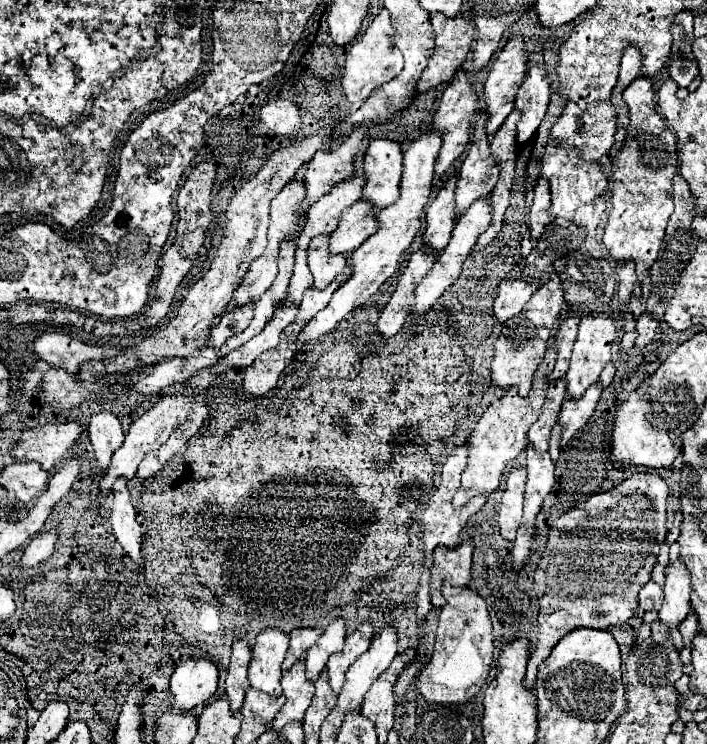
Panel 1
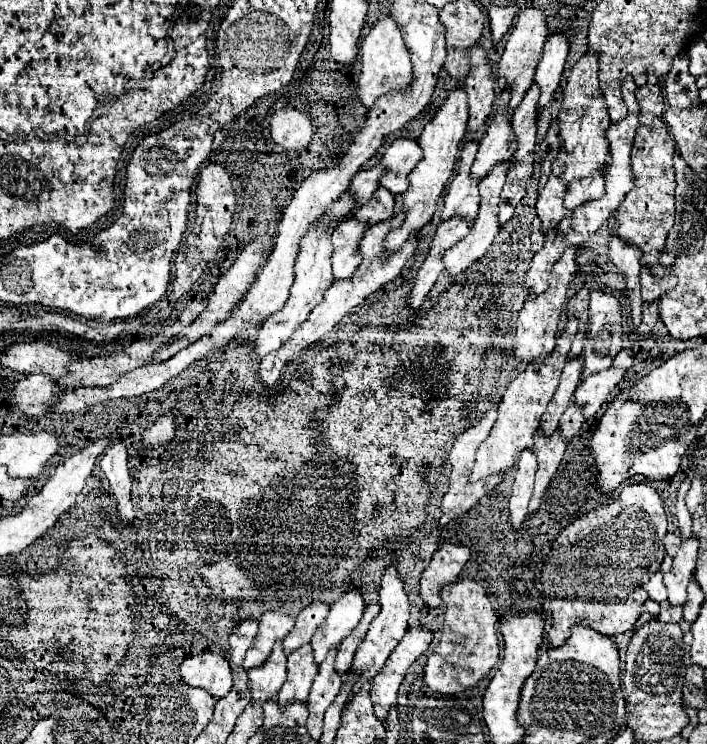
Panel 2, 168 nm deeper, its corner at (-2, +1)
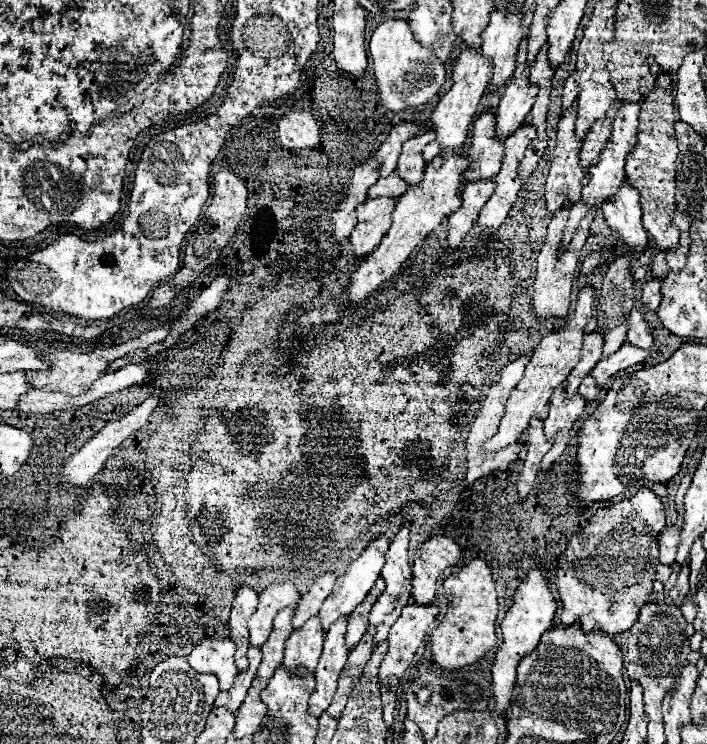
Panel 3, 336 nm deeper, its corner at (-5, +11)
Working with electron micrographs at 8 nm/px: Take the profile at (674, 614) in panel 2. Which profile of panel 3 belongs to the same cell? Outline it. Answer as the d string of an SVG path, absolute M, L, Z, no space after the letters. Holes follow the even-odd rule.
M686 559L686 563L682 565L682 569L680 569L680 573L678 573L678 581L676 581L676 585L669 593L669 597L671 601L677 601L680 599L684 599L686 595L688 595L688 575L690 575L690 563L688 563L690 559Z

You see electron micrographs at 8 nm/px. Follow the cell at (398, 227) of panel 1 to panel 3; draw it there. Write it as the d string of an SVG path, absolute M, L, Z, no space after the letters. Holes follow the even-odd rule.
M462 49L456 65L454 65L454 73L452 73L452 89L440 99L440 103L436 105L436 109L432 111L432 123L434 123L434 131L436 131L436 139L432 143L426 145L424 149L424 159L430 163L442 149L450 147L450 149L458 149L464 145L470 125L474 121L476 109L478 109L478 101L484 95L484 91L488 89L488 81L492 77L492 61L488 61L478 49Z

